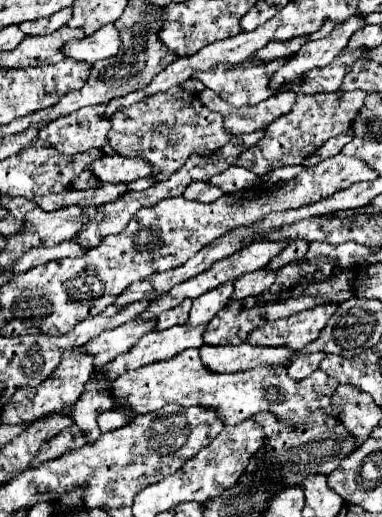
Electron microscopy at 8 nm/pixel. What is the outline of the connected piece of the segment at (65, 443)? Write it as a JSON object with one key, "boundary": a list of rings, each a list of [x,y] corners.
{"boundary":[[[73,426],[73,430],[65,430],[65,434],[59,434],[57,438],[53,438],[53,442],[49,442],[49,446],[45,446],[45,450],[41,450],[41,458],[37,458],[37,462],[33,462],[33,466],[39,466],[45,460],[57,458],[65,452],[71,452],[75,448],[85,446],[85,442],[87,442],[85,436],[87,434],[77,426]]]}

